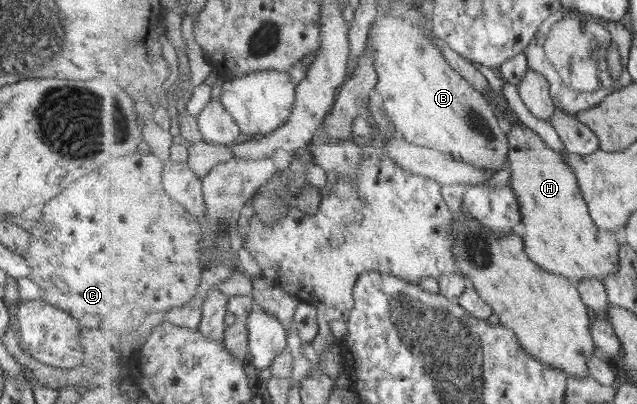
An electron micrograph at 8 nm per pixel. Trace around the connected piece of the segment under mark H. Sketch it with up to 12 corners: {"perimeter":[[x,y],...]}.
{"perimeter":[[531,127],[508,129],[526,253],[567,277],[621,266],[571,166]]}

